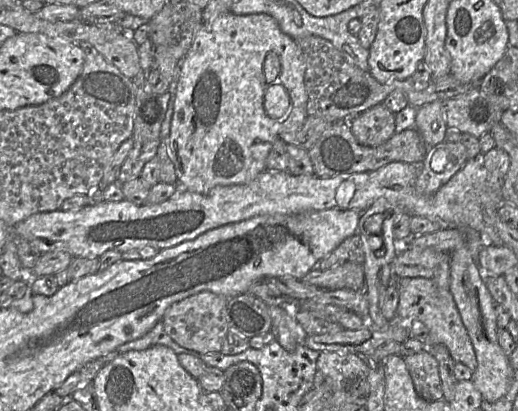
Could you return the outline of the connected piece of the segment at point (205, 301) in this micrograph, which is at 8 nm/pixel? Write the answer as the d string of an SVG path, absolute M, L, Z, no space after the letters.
M202 291L172 304L162 318L164 330L179 346L198 354L220 352L228 332L228 299Z

